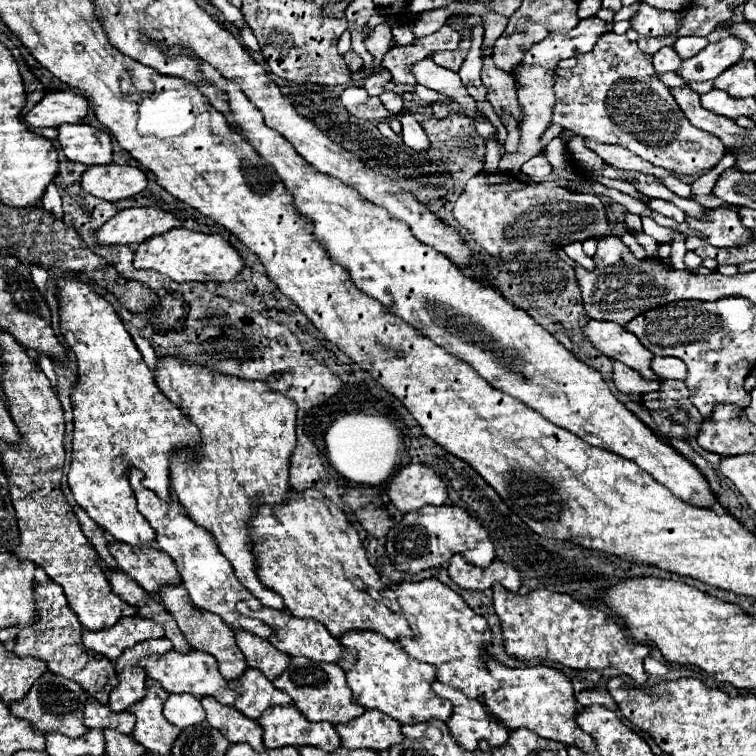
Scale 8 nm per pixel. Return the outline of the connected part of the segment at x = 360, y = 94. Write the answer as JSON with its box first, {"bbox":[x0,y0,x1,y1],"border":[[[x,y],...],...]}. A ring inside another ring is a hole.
{"bbox":[340,87,390,121],"border":[[[346,87],[344,93],[340,95],[342,105],[352,117],[368,119],[368,121],[378,121],[388,117],[390,113],[380,105],[378,97],[370,97],[364,87]]]}

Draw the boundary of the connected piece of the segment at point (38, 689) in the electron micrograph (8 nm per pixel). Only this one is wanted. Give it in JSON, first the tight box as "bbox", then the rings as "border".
{"bbox":[8,671,88,739],"border":[[[46,671],[36,679],[36,683],[32,685],[32,689],[28,691],[28,695],[22,701],[10,703],[8,707],[14,717],[30,721],[42,733],[62,733],[70,739],[80,739],[88,731],[84,727],[84,719],[82,719],[86,701],[88,701],[88,695],[76,681],[64,679],[60,675],[54,675],[52,671]]]}

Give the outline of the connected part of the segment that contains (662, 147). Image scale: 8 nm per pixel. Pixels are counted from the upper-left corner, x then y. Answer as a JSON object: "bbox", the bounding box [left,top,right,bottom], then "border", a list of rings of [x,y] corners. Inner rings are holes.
{"bbox":[550,34,724,177],"border":[[[625,34],[602,35],[592,51],[576,59],[578,65],[574,69],[556,68],[556,103],[550,127],[560,125],[588,141],[620,145],[678,177],[704,173],[724,157],[720,139],[690,125],[668,87],[658,79],[652,55],[642,53],[637,43],[629,41]]]}

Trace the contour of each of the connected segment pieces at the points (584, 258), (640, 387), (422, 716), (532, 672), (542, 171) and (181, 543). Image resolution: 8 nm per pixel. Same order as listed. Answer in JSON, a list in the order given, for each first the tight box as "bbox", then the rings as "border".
[{"bbox":[564,243,594,269],"border":[[[570,243],[564,247],[564,253],[574,259],[578,265],[582,265],[584,269],[594,269],[594,261],[592,257],[588,257],[584,251],[582,251],[582,243]]]},{"bbox":[614,361,658,395],"border":[[[614,361],[614,383],[618,391],[626,395],[646,395],[658,389],[658,381],[648,381],[640,373],[618,361]]]},{"bbox":[340,631,452,725],"border":[[[372,631],[344,633],[340,641],[344,647],[352,647],[358,651],[356,663],[344,663],[346,681],[354,693],[356,703],[366,709],[378,709],[388,717],[400,721],[402,725],[414,725],[430,719],[448,721],[448,717],[452,717],[452,703],[448,699],[440,699],[432,689],[432,683],[436,681],[434,665],[412,659],[396,643]]]},{"bbox":[482,657,596,753],"border":[[[488,657],[488,679],[482,700],[492,715],[506,725],[506,729],[530,729],[544,739],[554,739],[564,745],[574,745],[586,753],[596,749],[596,743],[576,725],[578,703],[572,691],[572,681],[558,669],[536,665],[526,669],[510,669]]]},{"bbox":[522,151,552,179],"border":[[[544,151],[538,153],[538,155],[534,155],[532,159],[528,159],[528,161],[522,165],[522,173],[528,175],[528,177],[538,177],[538,179],[548,177],[548,175],[552,173],[552,167],[550,167]]]},{"bbox":[130,469,272,639],"border":[[[132,469],[130,473],[130,485],[136,493],[136,499],[138,499],[138,511],[148,519],[150,527],[156,531],[156,543],[158,547],[168,553],[174,563],[178,565],[178,573],[182,577],[182,585],[188,589],[190,593],[190,599],[196,607],[200,609],[206,609],[210,613],[216,613],[226,625],[230,627],[240,627],[244,631],[250,631],[258,637],[264,637],[264,639],[270,639],[272,637],[272,629],[256,619],[248,619],[244,617],[238,609],[236,609],[236,603],[238,599],[244,601],[250,609],[262,609],[262,603],[236,579],[234,571],[232,571],[232,565],[228,563],[228,559],[224,559],[224,555],[220,555],[218,547],[216,547],[216,541],[214,537],[210,537],[204,527],[198,527],[184,511],[184,507],[172,499],[172,501],[160,501],[156,497],[156,493],[152,493],[150,489],[146,489],[140,481],[142,481],[144,473],[140,473],[138,469]]]}]

